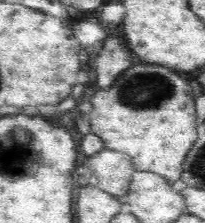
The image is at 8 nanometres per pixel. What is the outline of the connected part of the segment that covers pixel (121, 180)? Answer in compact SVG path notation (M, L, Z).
M109 149L86 158L87 166L94 171L98 179L102 179L98 187L123 200L128 193L131 177L136 171L132 160L126 154Z

